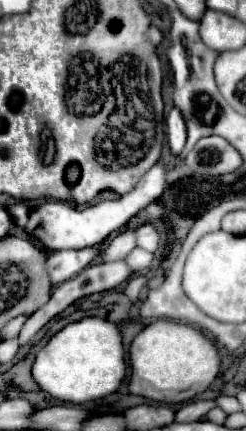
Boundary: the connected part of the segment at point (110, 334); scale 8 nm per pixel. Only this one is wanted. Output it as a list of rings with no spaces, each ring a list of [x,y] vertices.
[[[84,317],[82,321],[60,329],[40,349],[32,367],[32,375],[40,389],[54,399],[80,405],[118,391],[128,371],[124,355],[126,351],[122,345],[122,333],[116,323],[102,317]]]

